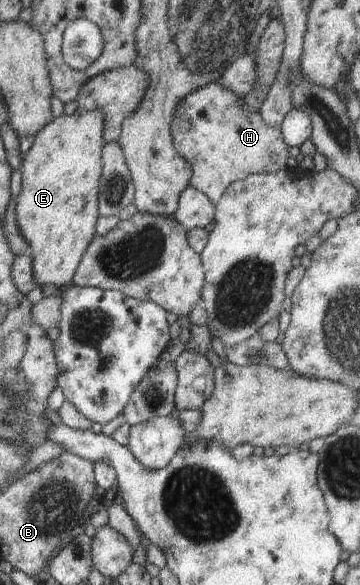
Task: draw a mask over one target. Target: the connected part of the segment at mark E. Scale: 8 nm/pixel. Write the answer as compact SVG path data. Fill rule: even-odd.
M92 110L83 114L63 114L44 126L34 138L32 147L22 162L22 191L17 197L16 218L22 238L28 242L32 256L34 280L40 286L62 286L72 283L82 258L96 236L96 224L99 219L98 184L102 174L102 152L106 146L104 140L104 122L106 116L102 110Z

